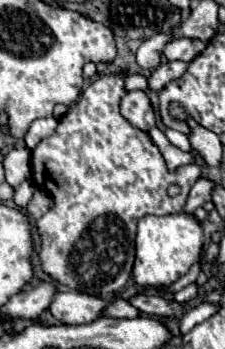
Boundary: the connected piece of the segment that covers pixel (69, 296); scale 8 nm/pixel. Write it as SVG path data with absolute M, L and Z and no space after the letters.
M57 291L49 311L51 315L67 325L81 325L81 323L89 323L101 317L101 309L107 305L105 299L101 297L89 297L85 293L77 293L77 291Z

